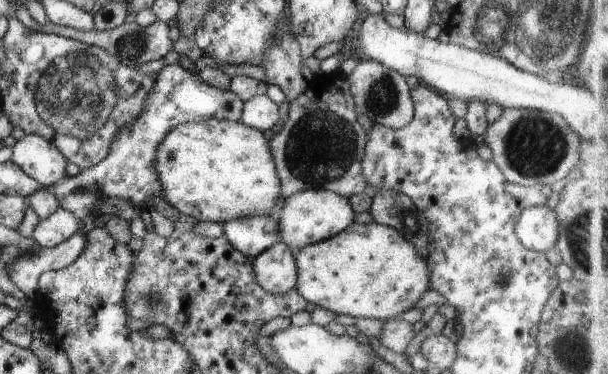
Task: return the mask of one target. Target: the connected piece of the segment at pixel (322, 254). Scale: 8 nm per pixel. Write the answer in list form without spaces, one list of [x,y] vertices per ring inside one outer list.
[[[374,220],[367,224],[354,221],[332,238],[304,246],[298,251],[295,263],[298,268],[295,289],[306,303],[354,318],[376,318],[383,321],[394,319],[406,310],[416,308],[424,292],[431,288],[427,258],[418,254],[418,248],[396,228]]]

